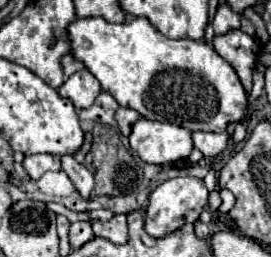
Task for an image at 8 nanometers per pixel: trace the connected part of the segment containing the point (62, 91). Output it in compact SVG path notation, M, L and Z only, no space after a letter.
M84 68L80 72L74 72L60 88L58 94L62 98L70 98L76 110L84 110L90 108L96 100L96 96L100 94L100 84L98 80Z

